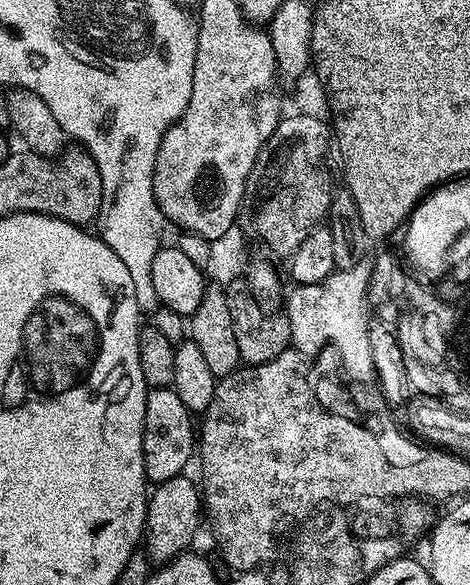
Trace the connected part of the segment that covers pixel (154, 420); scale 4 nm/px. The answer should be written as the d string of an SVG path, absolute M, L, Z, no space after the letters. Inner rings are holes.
M173 387L152 388L145 398L145 430L143 431L143 457L145 458L145 474L152 485L165 482L169 478L177 478L188 471L187 463L192 463L197 452L196 425L193 426L193 414L187 409L175 393Z

